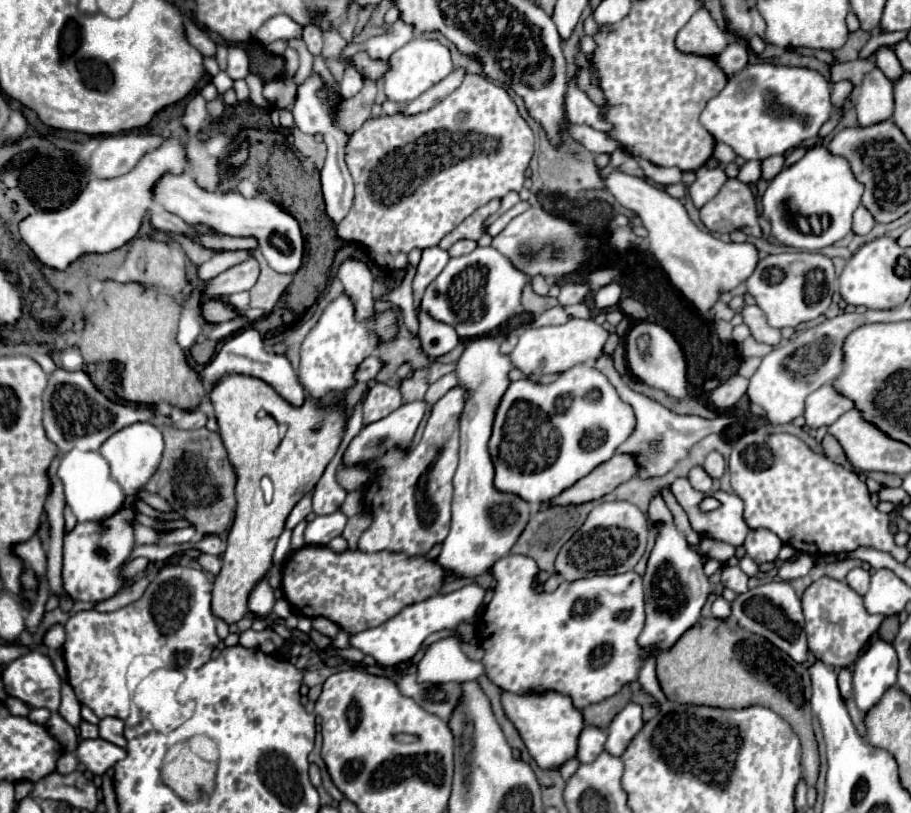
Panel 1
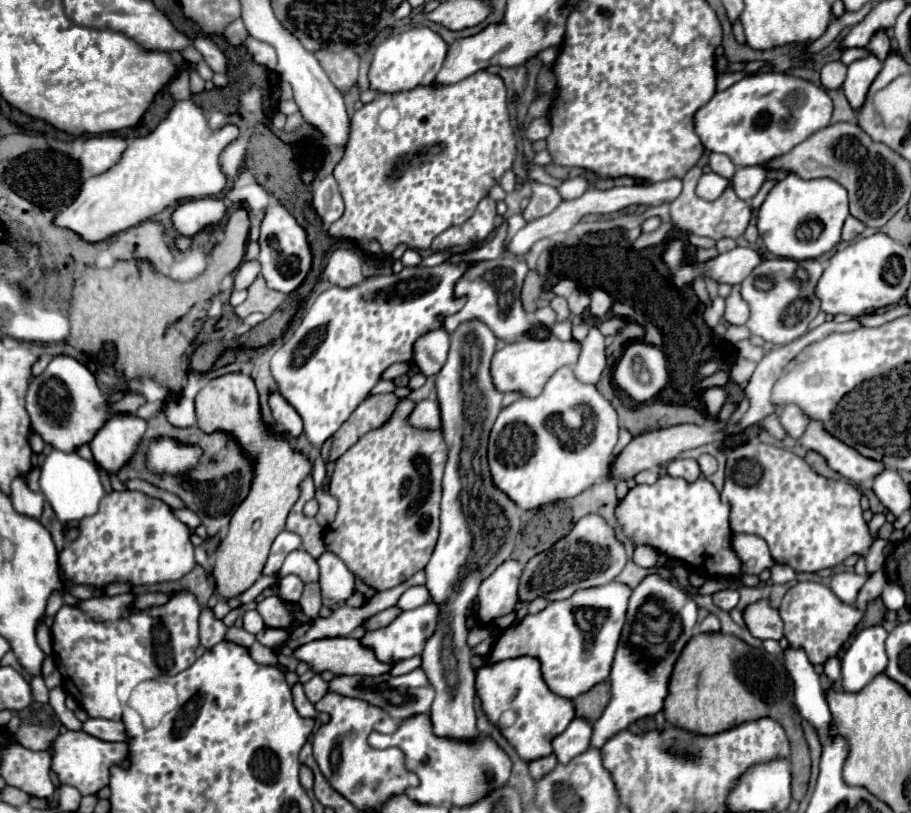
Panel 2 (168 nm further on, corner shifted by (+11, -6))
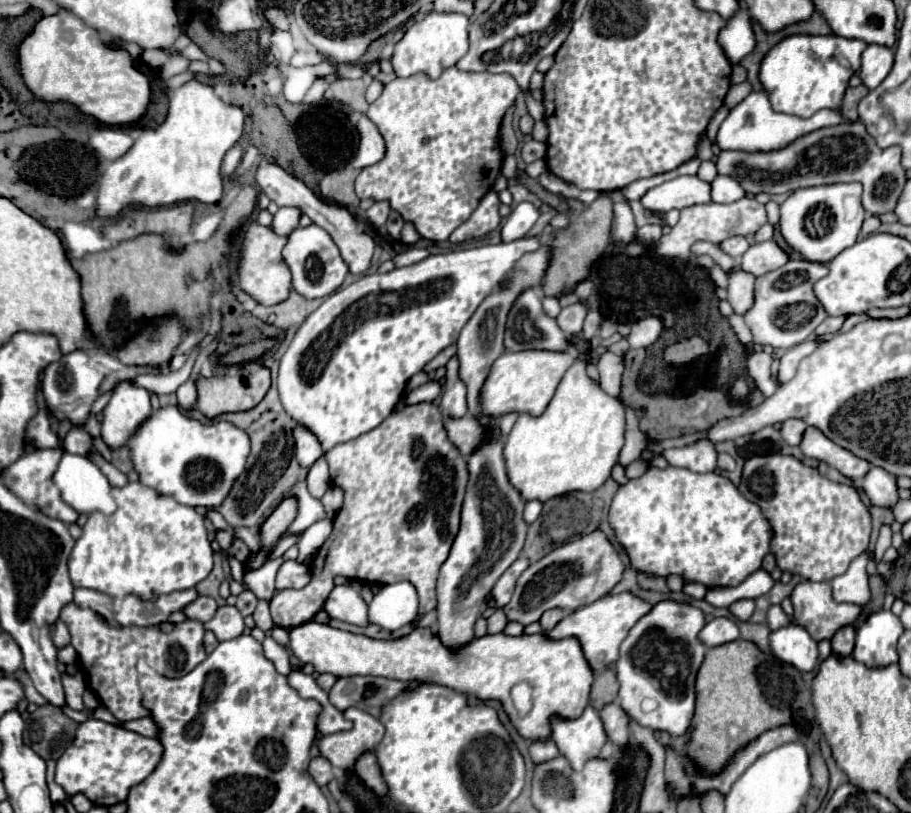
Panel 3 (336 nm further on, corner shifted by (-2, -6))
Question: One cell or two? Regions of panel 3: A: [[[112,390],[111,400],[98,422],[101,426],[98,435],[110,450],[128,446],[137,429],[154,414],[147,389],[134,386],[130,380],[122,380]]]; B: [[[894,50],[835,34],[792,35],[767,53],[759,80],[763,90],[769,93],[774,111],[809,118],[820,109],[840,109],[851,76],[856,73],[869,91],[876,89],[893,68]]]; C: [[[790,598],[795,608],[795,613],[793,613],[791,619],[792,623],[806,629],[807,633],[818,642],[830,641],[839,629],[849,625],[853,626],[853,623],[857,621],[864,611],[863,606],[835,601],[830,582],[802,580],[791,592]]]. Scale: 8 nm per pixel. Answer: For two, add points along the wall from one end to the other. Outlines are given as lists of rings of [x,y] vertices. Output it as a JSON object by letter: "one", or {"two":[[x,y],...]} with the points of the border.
{"A":"one","B":{"two":[[868,44],[861,54],[861,62],[857,72]]},"C":"one"}

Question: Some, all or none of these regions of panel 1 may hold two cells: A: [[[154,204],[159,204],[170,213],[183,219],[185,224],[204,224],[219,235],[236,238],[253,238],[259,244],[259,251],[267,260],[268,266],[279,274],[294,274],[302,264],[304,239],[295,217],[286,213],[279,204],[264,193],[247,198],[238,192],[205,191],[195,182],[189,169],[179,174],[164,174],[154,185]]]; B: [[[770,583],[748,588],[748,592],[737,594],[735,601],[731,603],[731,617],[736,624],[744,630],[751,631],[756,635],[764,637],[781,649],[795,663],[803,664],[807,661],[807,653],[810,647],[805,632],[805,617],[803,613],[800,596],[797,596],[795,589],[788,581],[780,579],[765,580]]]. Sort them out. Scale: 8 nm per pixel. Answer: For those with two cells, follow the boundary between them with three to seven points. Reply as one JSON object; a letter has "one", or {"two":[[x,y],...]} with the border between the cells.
{"A":"one","B":"one"}

